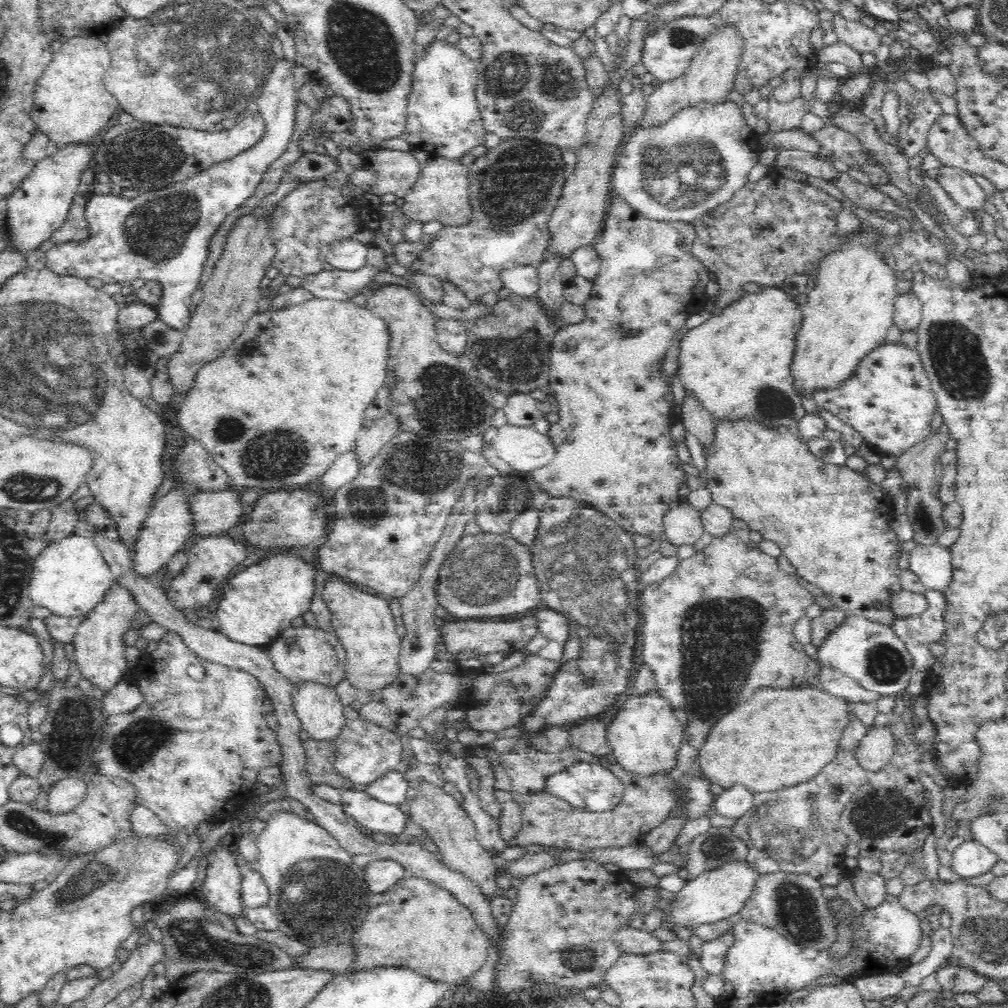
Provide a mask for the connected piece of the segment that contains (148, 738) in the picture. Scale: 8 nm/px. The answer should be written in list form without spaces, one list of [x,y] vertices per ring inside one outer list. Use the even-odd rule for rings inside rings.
[[[168,631],[164,637],[157,642],[158,646],[155,651],[151,653],[145,652],[141,658],[140,664],[135,668],[137,680],[135,683],[142,689],[145,696],[145,703],[141,704],[134,712],[128,714],[119,714],[116,716],[107,716],[105,722],[105,729],[102,732],[99,742],[94,749],[94,765],[93,769],[102,772],[106,775],[118,776],[128,779],[132,785],[140,789],[140,805],[144,808],[152,810],[156,817],[164,822],[170,829],[182,833],[183,835],[190,835],[194,833],[200,823],[216,824],[226,819],[232,820],[233,816],[244,808],[250,802],[250,798],[254,796],[254,785],[257,784],[258,773],[268,767],[280,767],[284,760],[282,745],[278,741],[277,731],[272,730],[268,726],[268,722],[264,719],[264,700],[266,700],[266,691],[262,683],[249,672],[241,670],[230,669],[227,666],[213,663],[210,661],[200,661],[200,666],[204,666],[204,677],[202,680],[194,680],[188,674],[188,668],[192,664],[198,662],[196,653],[185,643],[184,637],[176,631]],[[139,667],[145,667],[146,670],[154,672],[154,674],[166,674],[166,676],[138,676]]]

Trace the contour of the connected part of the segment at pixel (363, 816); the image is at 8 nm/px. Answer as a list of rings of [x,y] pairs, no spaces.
[[[350,788],[343,790],[339,805],[355,823],[372,830],[379,837],[394,838],[404,834],[404,828],[411,824],[412,813],[402,812],[398,806],[384,804],[369,798],[364,792]]]

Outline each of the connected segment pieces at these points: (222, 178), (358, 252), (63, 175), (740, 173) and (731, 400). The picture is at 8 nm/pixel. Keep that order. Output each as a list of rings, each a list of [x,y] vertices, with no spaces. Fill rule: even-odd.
[[[283,55],[276,60],[268,80],[265,80],[261,100],[257,101],[257,108],[264,115],[267,127],[263,139],[256,146],[249,148],[242,155],[235,156],[234,159],[198,172],[195,177],[175,182],[160,190],[141,192],[135,198],[111,194],[92,195],[88,198],[85,212],[86,220],[89,222],[88,236],[84,240],[55,243],[46,252],[46,267],[58,275],[76,276],[86,280],[98,279],[104,284],[123,284],[135,279],[158,280],[164,283],[161,302],[156,306],[158,319],[166,327],[185,333],[192,322],[194,309],[192,295],[200,285],[203,265],[209,256],[210,238],[216,232],[216,228],[222,224],[222,220],[254,194],[268,166],[282,156],[292,138],[296,108],[298,108],[298,89],[296,89],[296,67],[298,66],[300,63],[296,59],[288,60]]]
[[[341,239],[329,246],[327,262],[340,271],[358,271],[367,266],[367,246],[353,239]]]
[[[76,141],[72,144],[66,144],[59,147],[53,156],[36,161],[30,172],[22,178],[18,188],[13,191],[7,198],[7,221],[12,235],[10,245],[15,245],[22,252],[34,250],[40,246],[44,240],[50,239],[51,234],[60,228],[68,218],[70,209],[73,205],[73,200],[76,198],[79,186],[81,185],[80,178],[82,172],[90,169],[92,160],[95,160],[96,148],[91,141]]]
[[[730,99],[724,101],[700,100],[680,109],[680,112],[677,112],[670,120],[662,122],[662,124],[635,125],[634,132],[628,138],[628,142],[626,142],[621,152],[620,161],[617,161],[613,167],[611,190],[612,193],[622,195],[635,210],[651,217],[652,220],[686,220],[692,222],[692,220],[702,216],[704,212],[728,202],[749,181],[748,174],[750,174],[750,170],[756,164],[759,164],[759,154],[759,136],[750,128],[747,117],[744,116],[742,111],[742,106],[731,102]]]
[[[762,286],[760,292],[756,294],[746,293],[742,297],[733,301],[730,305],[724,306],[722,309],[717,309],[708,321],[698,326],[697,328],[690,329],[684,336],[680,345],[679,354],[679,368],[678,373],[686,390],[694,391],[694,395],[702,401],[702,405],[713,414],[715,420],[722,416],[739,415],[740,413],[751,413],[751,416],[758,417],[759,420],[766,421],[767,424],[779,424],[780,426],[788,426],[793,428],[797,422],[805,416],[805,410],[802,407],[802,402],[798,399],[796,392],[792,390],[792,378],[789,378],[788,366],[792,362],[794,356],[796,336],[802,329],[804,324],[804,306],[800,306],[792,294],[784,292],[780,286]]]

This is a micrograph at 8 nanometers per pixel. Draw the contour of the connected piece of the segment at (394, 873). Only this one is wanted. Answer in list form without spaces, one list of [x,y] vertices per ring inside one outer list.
[[[391,858],[373,860],[367,864],[364,871],[370,895],[388,892],[408,874],[408,870],[403,864]]]

